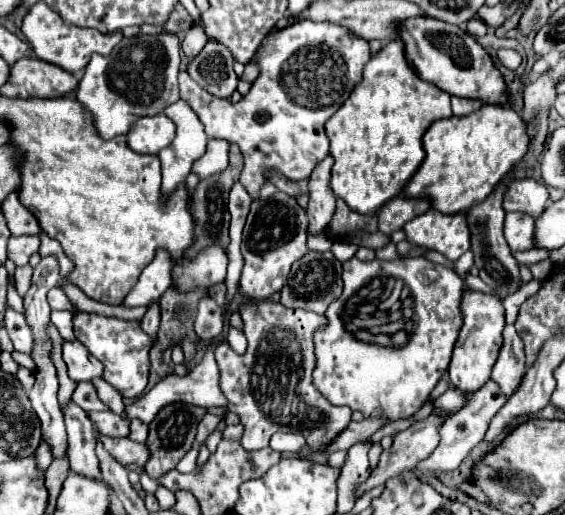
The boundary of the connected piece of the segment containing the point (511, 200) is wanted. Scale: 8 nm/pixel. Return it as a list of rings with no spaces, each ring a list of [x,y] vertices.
[[[524,178],[524,180],[514,180],[508,186],[508,192],[504,196],[504,210],[506,212],[524,212],[530,214],[532,218],[538,218],[546,210],[548,202],[548,186],[534,180],[534,178]]]

